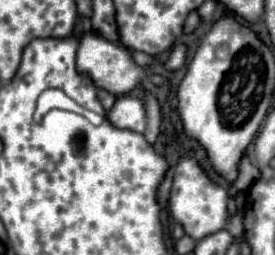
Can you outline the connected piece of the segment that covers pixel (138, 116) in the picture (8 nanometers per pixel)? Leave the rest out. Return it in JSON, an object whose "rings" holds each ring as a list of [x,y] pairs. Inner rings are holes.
{"rings":[[[132,95],[118,97],[114,107],[106,113],[106,117],[118,129],[130,129],[136,133],[144,133],[146,111],[144,111],[144,103],[138,97],[132,97]]]}

